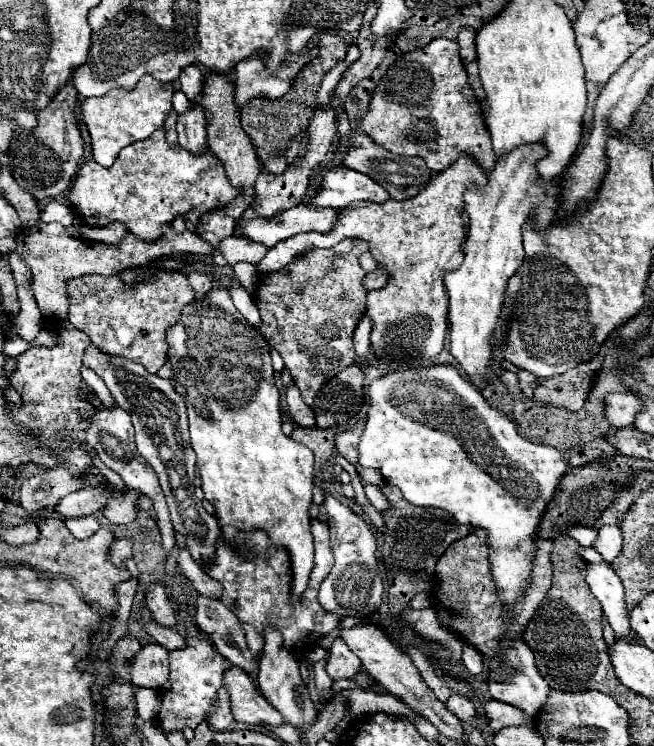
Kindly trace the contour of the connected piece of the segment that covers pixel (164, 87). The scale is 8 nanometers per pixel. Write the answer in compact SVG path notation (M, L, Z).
M141 76L133 90L117 88L99 98L85 98L81 104L81 114L91 136L93 160L103 166L111 166L123 146L137 140L147 140L157 128L163 128L165 114L171 110L173 92L173 84L163 84L153 76Z

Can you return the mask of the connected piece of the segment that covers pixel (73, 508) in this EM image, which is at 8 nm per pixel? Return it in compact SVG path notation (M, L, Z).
M83 488L61 498L53 510L63 518L81 518L99 512L103 500L107 500L107 488Z

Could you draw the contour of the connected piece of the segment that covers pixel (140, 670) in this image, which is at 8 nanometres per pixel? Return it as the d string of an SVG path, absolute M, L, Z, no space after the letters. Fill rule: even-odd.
M147 644L139 650L131 664L133 686L159 690L169 676L169 652L159 644Z

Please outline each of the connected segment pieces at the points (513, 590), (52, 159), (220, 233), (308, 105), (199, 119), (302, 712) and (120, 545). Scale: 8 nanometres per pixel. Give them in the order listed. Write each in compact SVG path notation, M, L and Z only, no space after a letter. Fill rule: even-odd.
M437 364L437 366L417 366L417 368L399 368L391 374L379 376L375 378L369 386L367 386L367 422L365 422L365 430L359 438L359 464L363 468L373 468L377 470L389 484L395 484L407 502L415 504L415 506L433 506L433 508L443 508L447 510L451 516L455 516L455 520L459 524L469 524L473 528L485 528L489 532L489 562L491 562L491 574L493 580L499 588L499 598L505 602L505 606L513 606L515 600L521 596L521 592L527 588L529 584L529 574L531 574L531 560L535 556L535 538L537 538L537 526L541 520L541 514L547 506L547 502L553 496L553 490L557 488L559 480L563 478L563 474L567 472L567 464L563 460L563 456L545 444L533 444L529 440L525 440L523 436L517 434L515 424L497 408L493 408L483 394L471 384L467 382L459 370L455 366L449 364Z
M67 82L51 98L47 108L35 112L37 126L33 130L17 128L11 138L11 144L7 150L11 174L15 182L21 188L25 188L37 202L65 194L71 188L75 172L79 170L79 164L83 160L85 142L79 134L79 126L75 120L75 106L77 106L77 94L73 84Z
M211 212L201 218L195 234L213 246L219 246L219 238L227 238L229 234L233 234L233 222L235 220L223 212Z
M323 34L319 44L319 56L313 58L307 66L301 68L301 72L295 76L291 90L287 94L283 94L281 98L269 100L269 98L253 98L249 100L243 108L241 108L241 122L245 132L251 136L255 150L257 150L257 158L261 162L261 166L267 172L273 174L283 174L287 162L283 160L283 148L287 146L287 140L291 140L291 136L295 136L295 132L299 132L299 128L305 128L313 116L313 102L315 102L315 92L319 90L319 80L323 80L323 76L339 62L345 60L347 48L349 44L339 38L337 34Z
M193 104L187 112L177 118L177 134L179 146L185 150L201 152L207 148L207 132L205 132L205 114L201 104Z
M271 624L265 626L263 640L265 640L265 646L263 646L263 652L261 652L261 658L259 658L257 682L259 682L259 688L265 696L265 700L269 704L273 704L273 708L277 708L283 714L283 718L289 720L291 724L295 724L295 726L313 724L317 720L317 712L315 712L315 706L309 698L309 690L305 688L303 678L299 674L297 658L289 650L283 648L283 638L277 632L275 626L271 626Z
M115 540L115 544L111 546L111 560L115 560L115 564L125 564L131 558L131 548L131 540Z

